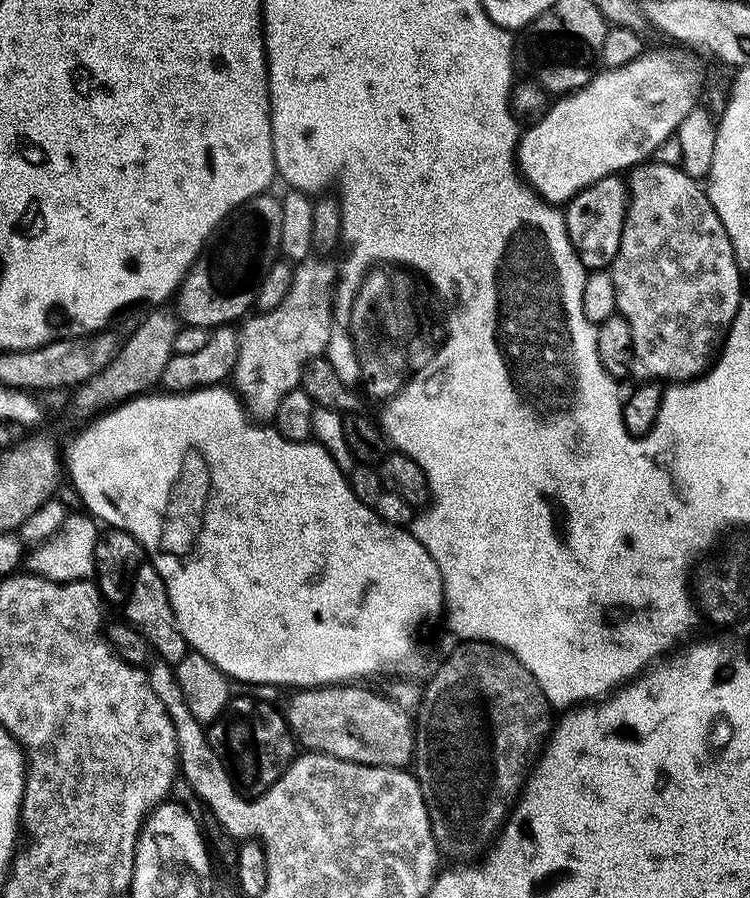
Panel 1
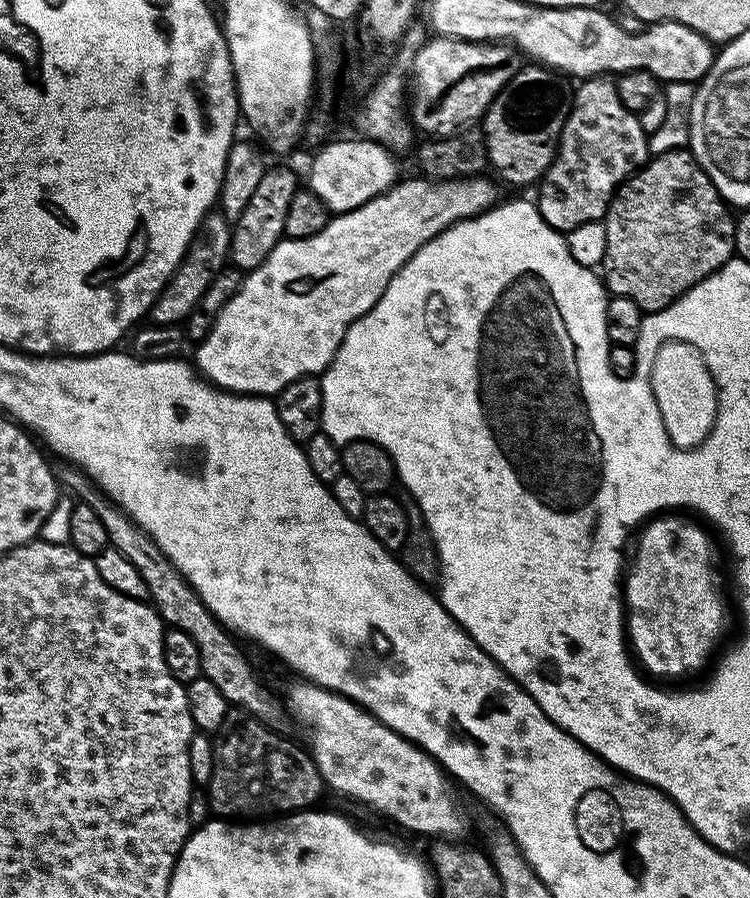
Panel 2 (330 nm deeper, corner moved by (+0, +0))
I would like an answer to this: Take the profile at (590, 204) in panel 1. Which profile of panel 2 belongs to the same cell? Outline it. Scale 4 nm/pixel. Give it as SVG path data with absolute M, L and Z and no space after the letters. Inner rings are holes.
M607 75L593 76L585 79L581 88L577 87L572 94L572 109L564 123L560 135L560 144L556 147L556 157L546 169L539 181L540 217L554 229L555 232L566 234L574 230L574 226L582 226L586 222L603 220L608 215L608 207L616 189L632 175L644 167L650 159L648 136L637 113L626 110L622 106L622 98L618 98L615 79Z

